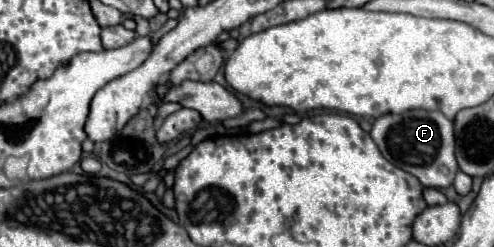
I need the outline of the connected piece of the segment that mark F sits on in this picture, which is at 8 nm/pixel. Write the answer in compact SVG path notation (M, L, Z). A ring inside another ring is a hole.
M410 110L402 114L386 114L374 120L370 136L386 160L416 176L422 186L442 190L452 184L458 170L454 156L454 122L442 116L442 112Z

